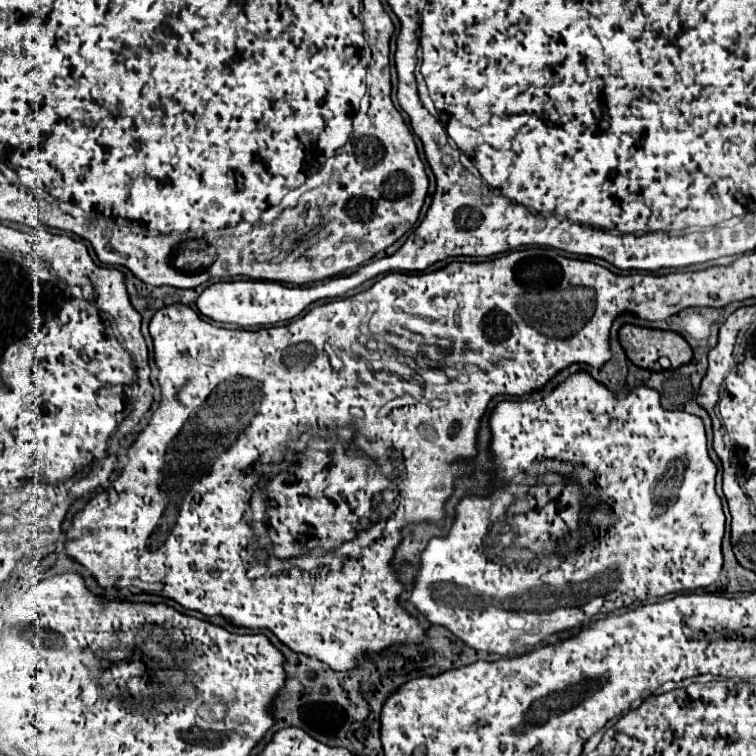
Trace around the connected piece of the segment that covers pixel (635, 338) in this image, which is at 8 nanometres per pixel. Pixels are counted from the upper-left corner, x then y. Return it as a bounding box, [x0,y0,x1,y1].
[619,324,693,370]

